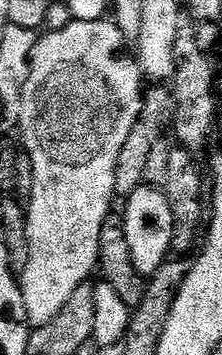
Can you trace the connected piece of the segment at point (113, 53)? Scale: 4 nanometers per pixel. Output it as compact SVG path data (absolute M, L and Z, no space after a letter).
M107 18L73 21L64 29L37 38L28 72L23 76L18 132L24 138L23 150L28 150L32 162L32 200L26 203L28 260L18 282L28 322L33 328L54 321L70 297L74 297L74 289L89 282L88 274L98 267L102 225L110 214L108 198L116 195L114 169L118 165L118 153L122 153L122 145L126 145L126 137L130 137L130 129L138 121L146 90L145 84L140 84L139 62L124 52L124 46L123 33Z

